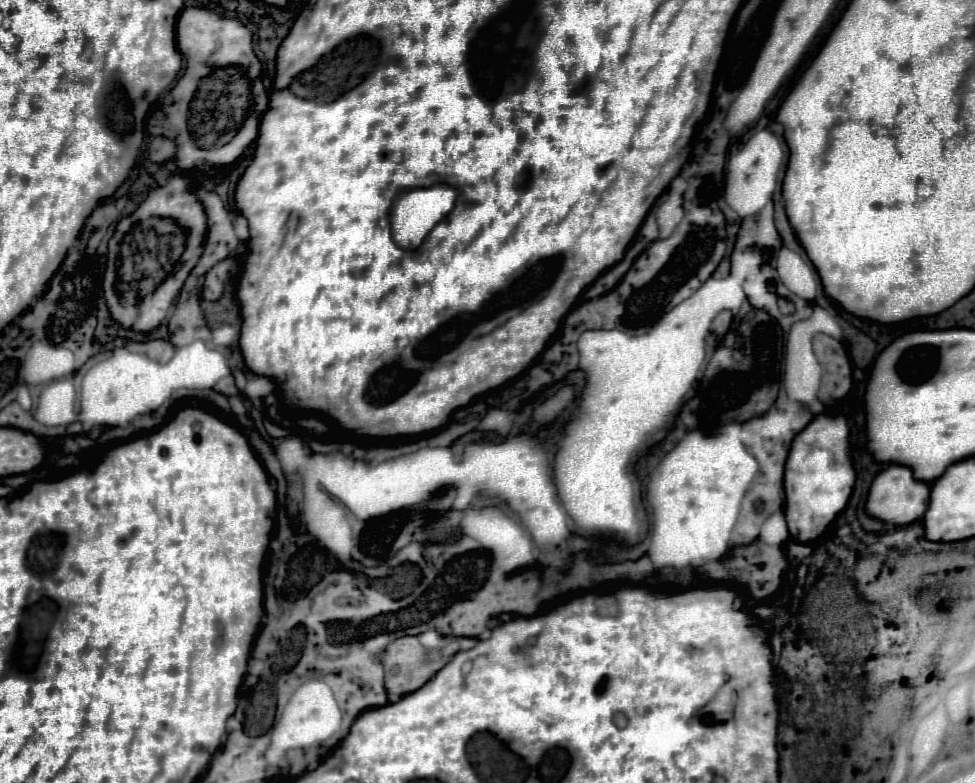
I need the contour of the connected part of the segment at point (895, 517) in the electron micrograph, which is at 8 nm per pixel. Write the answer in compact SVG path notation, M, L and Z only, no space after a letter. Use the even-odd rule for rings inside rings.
M889 465L887 469L883 469L871 489L869 489L869 497L867 497L867 513L881 519L881 521L889 521L895 525L907 525L913 521L919 521L929 505L929 483L925 481L917 481L911 473L909 467L905 465Z

